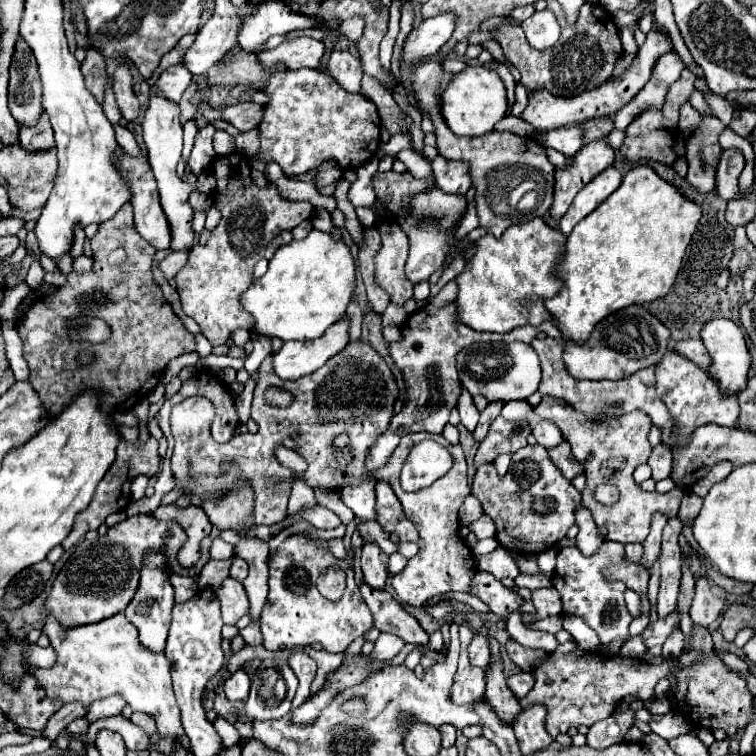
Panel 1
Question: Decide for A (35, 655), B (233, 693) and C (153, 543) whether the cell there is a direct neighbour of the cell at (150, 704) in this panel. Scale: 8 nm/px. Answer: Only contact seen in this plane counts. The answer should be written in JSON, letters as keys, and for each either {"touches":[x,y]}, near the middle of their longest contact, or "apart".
{"A":{"touches":[53,664]},"B":"apart","C":{"touches":[81,624]}}

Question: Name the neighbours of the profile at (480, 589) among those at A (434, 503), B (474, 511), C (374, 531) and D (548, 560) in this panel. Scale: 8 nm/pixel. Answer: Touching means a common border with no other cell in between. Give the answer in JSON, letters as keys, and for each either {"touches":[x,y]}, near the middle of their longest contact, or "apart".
{"A":{"touches":[471,581]},"B":"apart","C":"apart","D":"apart"}

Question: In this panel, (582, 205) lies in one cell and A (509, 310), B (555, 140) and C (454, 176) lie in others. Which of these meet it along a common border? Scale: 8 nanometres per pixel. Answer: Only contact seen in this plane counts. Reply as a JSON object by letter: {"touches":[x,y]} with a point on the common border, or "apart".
{"A":{"touches":[561,232]},"B":"apart","C":"apart"}

